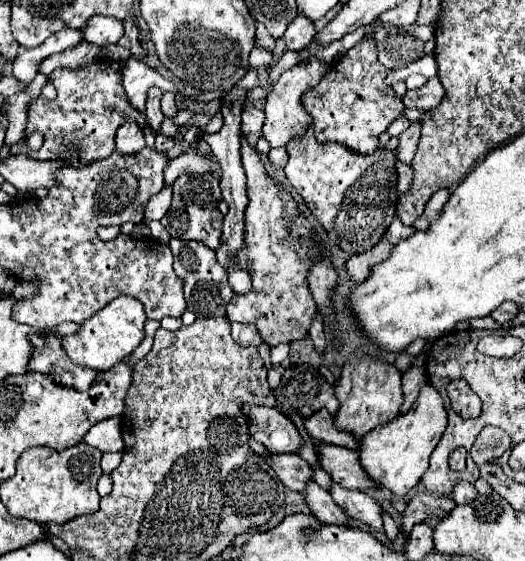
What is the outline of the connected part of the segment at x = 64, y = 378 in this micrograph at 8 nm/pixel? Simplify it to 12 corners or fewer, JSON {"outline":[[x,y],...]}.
{"outline":[[53,333],[31,335],[29,371],[89,389],[99,371],[73,363]]}

